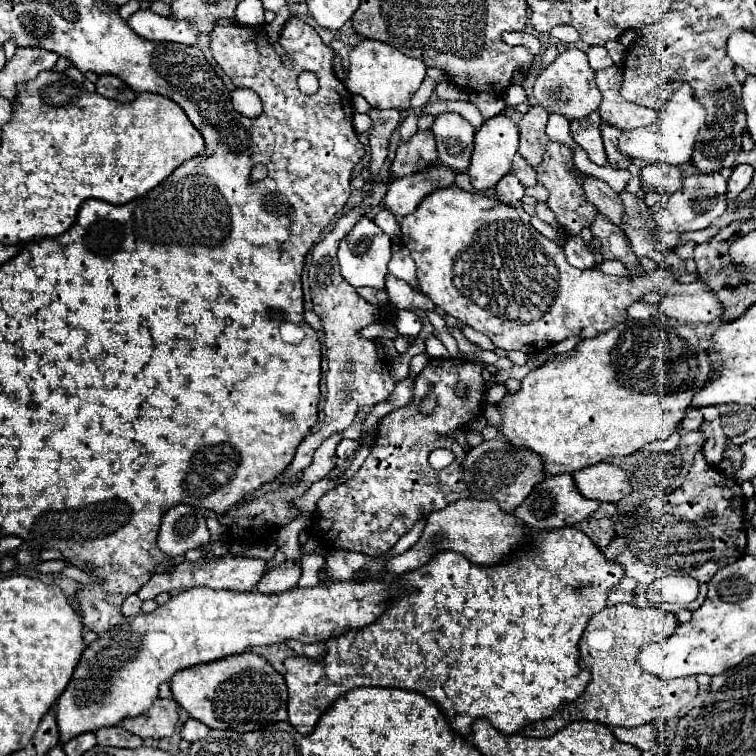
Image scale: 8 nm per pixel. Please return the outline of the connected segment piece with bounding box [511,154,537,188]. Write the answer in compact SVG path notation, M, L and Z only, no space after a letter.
M519 154L515 156L515 160L513 160L513 170L511 170L519 180L521 180L521 184L525 186L525 188L529 188L529 186L535 186L537 184L537 178L535 178L535 168L531 168Z

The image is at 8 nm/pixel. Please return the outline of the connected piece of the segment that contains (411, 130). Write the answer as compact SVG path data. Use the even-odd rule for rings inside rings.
M409 112L409 116L401 124L401 132L399 132L401 134L401 142L407 142L415 132L417 132L417 114Z

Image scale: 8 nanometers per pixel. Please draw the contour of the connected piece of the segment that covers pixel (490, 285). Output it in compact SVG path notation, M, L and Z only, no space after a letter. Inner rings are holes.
M457 186L439 188L425 196L413 214L401 218L399 226L403 244L409 248L409 254L417 264L419 292L431 298L445 314L489 336L491 342L503 350L521 350L525 354L533 354L569 336L593 338L625 322L627 308L647 292L659 292L661 302L657 308L677 322L711 322L723 314L719 310L721 304L717 296L701 280L693 284L681 284L665 266L657 266L653 272L635 278L607 276L599 268L573 268L567 264L563 250L555 242L541 236L531 224L519 220L519 214L513 206L489 196L465 192Z

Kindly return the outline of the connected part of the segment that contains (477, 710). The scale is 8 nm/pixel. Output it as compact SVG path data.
M561 528L561 530L551 530L551 532L533 532L533 546L525 546L523 550L517 550L511 558L507 558L503 564L497 566L477 566L473 562L469 562L467 558L463 558L461 554L453 554L453 552L443 552L437 554L431 562L427 562L425 566L403 574L403 582L413 586L411 594L405 594L403 598L397 598L383 614L381 618L377 618L377 622L373 622L371 626L365 626L363 630L349 630L343 636L331 638L329 642L325 642L327 646L327 654L323 658L317 660L309 660L305 656L297 656L297 658L287 658L285 660L285 680L287 680L287 688L289 688L289 724L299 732L299 734L311 734L315 724L319 722L319 716L325 714L325 710L341 696L347 694L353 688L359 686L381 686L381 688L401 688L401 690L413 690L423 694L425 698L431 698L445 714L449 728L453 732L457 732L463 738L469 738L471 734L471 724L477 718L485 718L493 728L497 728L501 734L513 734L519 732L523 726L527 726L529 722L541 720L541 718L549 718L561 704L565 702L573 702L587 686L589 682L589 670L581 670L579 668L579 640L581 634L589 622L589 618L605 608L605 600L607 600L607 592L613 590L619 580L623 578L623 566L617 562L609 562L605 560L605 556L597 550L597 546L593 546L593 542L589 538L585 538L585 534L581 530L575 528Z

